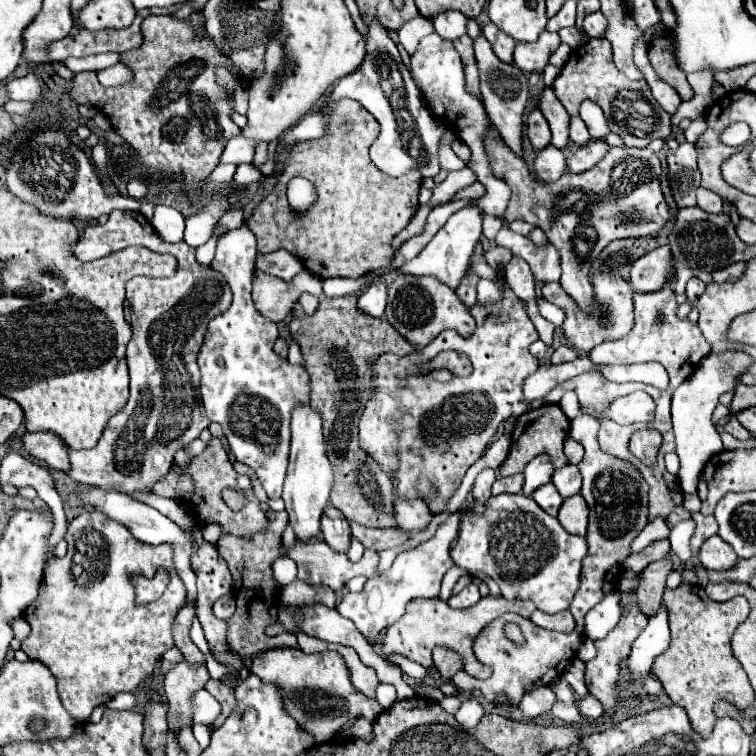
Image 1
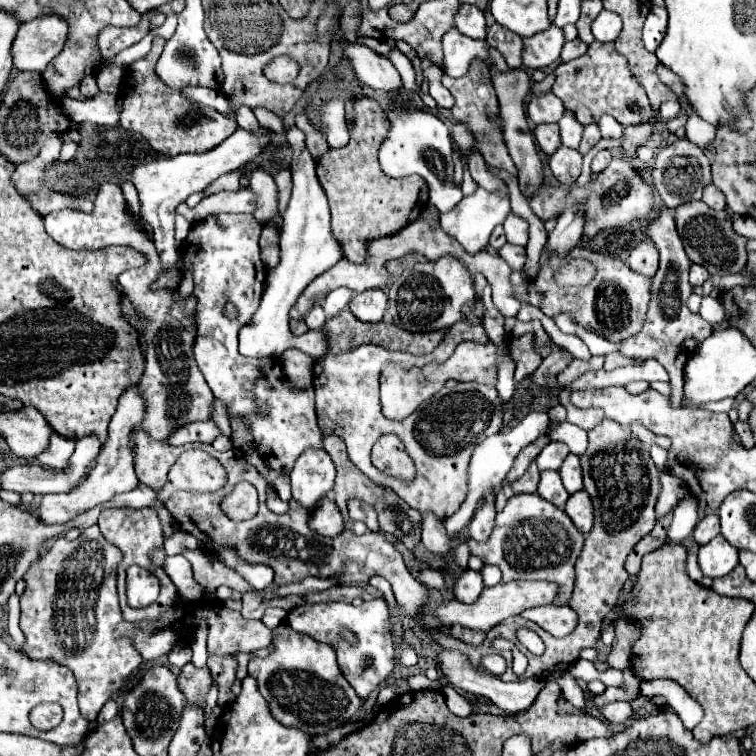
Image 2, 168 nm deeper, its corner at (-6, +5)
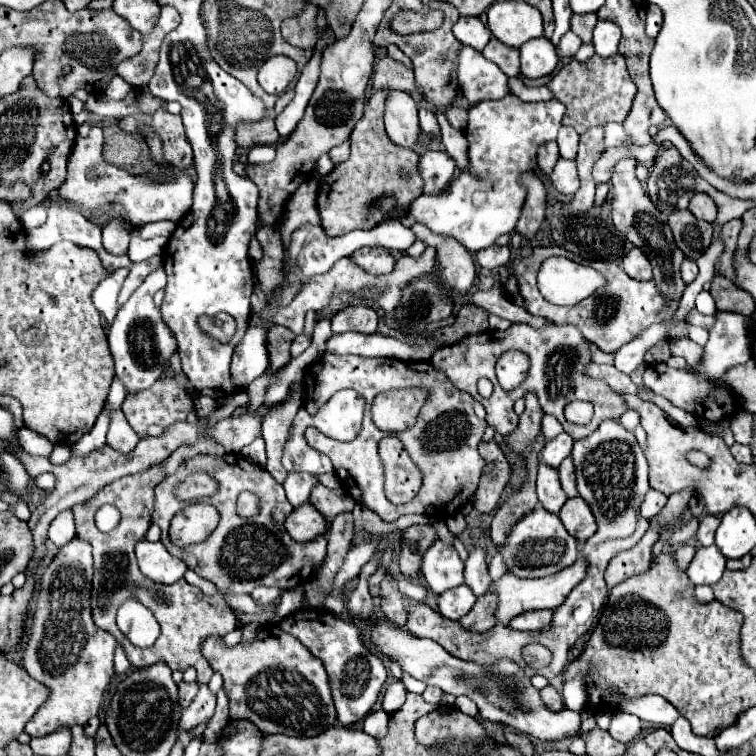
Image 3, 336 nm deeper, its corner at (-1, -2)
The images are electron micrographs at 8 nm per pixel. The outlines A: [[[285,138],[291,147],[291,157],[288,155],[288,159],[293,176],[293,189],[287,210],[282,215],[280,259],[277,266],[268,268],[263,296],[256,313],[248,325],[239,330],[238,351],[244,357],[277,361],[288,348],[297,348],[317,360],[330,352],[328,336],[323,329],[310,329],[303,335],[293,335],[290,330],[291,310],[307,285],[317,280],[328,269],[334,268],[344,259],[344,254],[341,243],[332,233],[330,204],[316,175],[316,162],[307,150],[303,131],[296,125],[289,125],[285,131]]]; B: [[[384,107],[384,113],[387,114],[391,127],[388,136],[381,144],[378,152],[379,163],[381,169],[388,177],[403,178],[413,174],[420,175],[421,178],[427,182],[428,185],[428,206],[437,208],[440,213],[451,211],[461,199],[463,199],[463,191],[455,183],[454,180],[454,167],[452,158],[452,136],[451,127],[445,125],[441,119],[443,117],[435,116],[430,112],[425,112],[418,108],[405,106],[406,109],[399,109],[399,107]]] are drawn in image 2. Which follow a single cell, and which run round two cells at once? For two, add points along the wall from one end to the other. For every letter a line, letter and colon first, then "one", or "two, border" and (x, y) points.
A: one
B: one

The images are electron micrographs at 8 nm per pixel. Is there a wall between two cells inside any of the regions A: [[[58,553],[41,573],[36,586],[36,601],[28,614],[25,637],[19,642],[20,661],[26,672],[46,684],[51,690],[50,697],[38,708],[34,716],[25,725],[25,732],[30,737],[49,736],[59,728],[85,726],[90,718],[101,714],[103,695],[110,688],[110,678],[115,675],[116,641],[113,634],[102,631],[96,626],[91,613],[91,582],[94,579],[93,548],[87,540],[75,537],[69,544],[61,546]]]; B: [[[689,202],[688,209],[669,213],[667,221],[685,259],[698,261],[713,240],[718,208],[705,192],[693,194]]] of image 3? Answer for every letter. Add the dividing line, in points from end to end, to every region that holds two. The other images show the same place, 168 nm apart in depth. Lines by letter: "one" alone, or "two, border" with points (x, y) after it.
A: one
B: two, border (686, 209), (689, 209), (699, 219), (713, 224)

